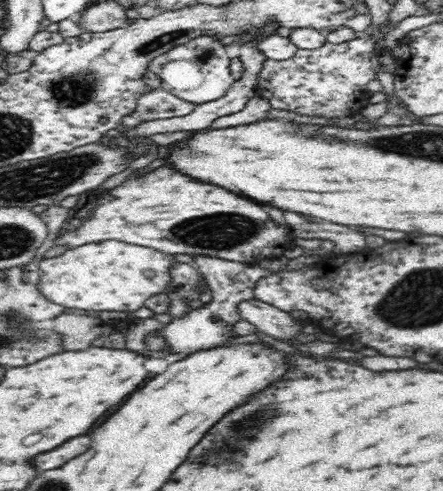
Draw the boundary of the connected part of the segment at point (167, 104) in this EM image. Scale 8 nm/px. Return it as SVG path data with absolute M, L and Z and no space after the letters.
M162 87L154 88L137 97L135 110L122 119L122 124L133 128L145 121L182 117L192 113L195 107Z

